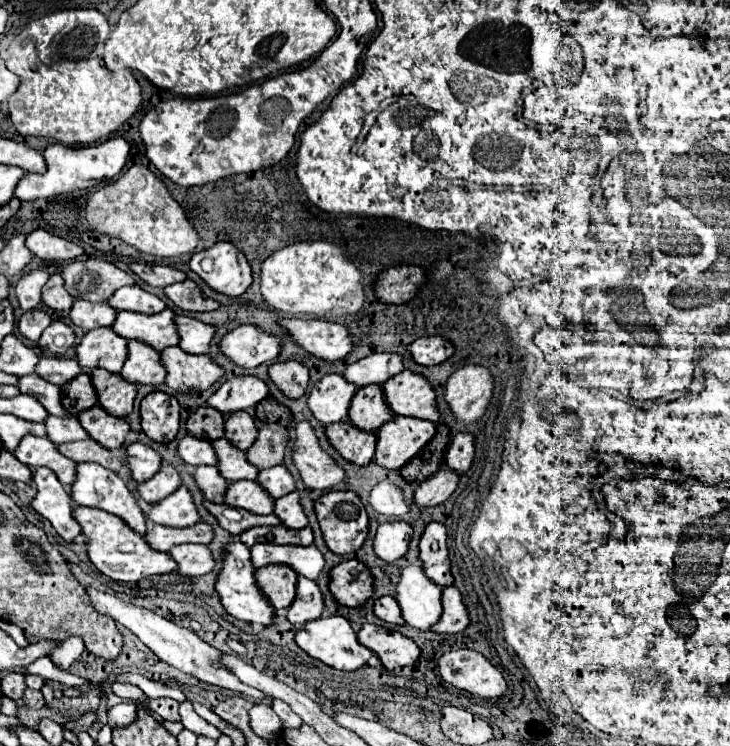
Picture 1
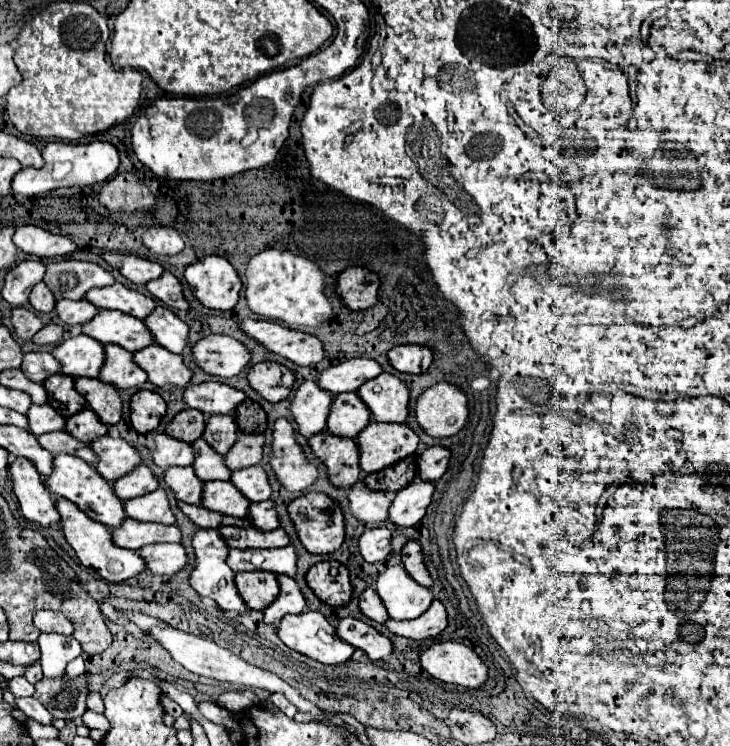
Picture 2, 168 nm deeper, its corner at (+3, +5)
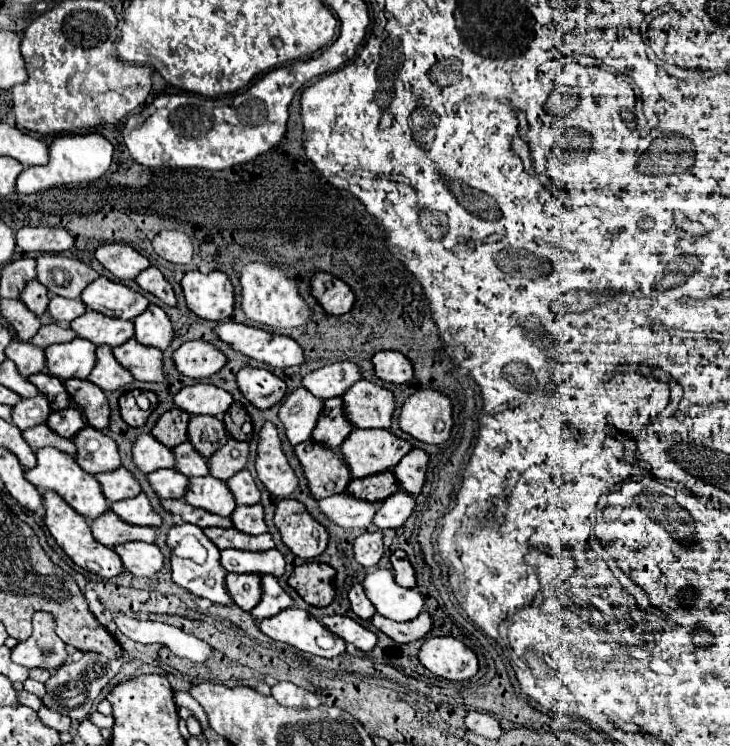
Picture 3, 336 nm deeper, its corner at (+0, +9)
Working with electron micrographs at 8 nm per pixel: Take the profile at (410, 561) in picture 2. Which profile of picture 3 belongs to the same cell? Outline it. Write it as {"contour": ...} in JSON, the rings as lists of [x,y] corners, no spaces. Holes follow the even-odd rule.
{"contour":[[[398,549],[392,553],[390,561],[392,561],[392,569],[396,573],[396,581],[404,587],[416,587],[416,571],[414,571],[408,555],[402,549]]]}

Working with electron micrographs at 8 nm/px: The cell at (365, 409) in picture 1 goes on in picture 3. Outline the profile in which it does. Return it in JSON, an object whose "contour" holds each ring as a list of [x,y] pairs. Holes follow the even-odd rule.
{"contour":[[[334,397],[330,401],[324,401],[324,409],[318,417],[312,439],[330,447],[330,449],[338,449],[350,433],[352,433],[352,427],[350,427],[350,421],[346,417],[344,399]]]}

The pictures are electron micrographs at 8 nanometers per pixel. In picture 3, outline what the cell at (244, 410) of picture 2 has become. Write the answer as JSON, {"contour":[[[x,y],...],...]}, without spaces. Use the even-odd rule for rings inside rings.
{"contour":[[[240,401],[232,403],[232,407],[226,411],[222,421],[224,421],[224,425],[232,437],[236,437],[240,441],[252,439],[252,419]]]}

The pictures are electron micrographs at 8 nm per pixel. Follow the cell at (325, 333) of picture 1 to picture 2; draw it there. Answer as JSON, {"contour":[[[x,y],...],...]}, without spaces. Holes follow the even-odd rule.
{"contour":[[[245,319],[239,323],[239,329],[251,339],[255,339],[259,345],[263,345],[267,351],[277,353],[293,361],[295,365],[315,367],[325,357],[323,345],[317,337],[293,331],[273,321]]]}

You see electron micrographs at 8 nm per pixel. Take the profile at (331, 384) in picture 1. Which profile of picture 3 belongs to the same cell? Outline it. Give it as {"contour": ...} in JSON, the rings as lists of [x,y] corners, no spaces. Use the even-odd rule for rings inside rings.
{"contour":[[[298,387],[282,401],[278,415],[280,421],[284,423],[286,437],[292,445],[308,441],[312,437],[312,429],[318,421],[322,405],[324,401],[320,397],[314,397],[304,387]]]}

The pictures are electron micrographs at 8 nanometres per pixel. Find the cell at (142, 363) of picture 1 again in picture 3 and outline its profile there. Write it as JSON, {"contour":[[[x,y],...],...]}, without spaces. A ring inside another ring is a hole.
{"contour":[[[100,345],[96,349],[96,367],[92,369],[90,377],[92,383],[96,383],[100,389],[104,389],[106,393],[116,391],[124,385],[130,385],[134,381],[132,373],[126,371],[112,355],[112,347],[110,345]]]}

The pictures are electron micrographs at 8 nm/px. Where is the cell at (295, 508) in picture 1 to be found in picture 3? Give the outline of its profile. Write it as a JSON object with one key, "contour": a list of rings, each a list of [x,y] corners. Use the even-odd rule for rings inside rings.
{"contour":[[[260,503],[256,505],[238,505],[230,517],[234,521],[234,527],[248,533],[248,535],[260,535],[266,533],[268,527],[264,523],[264,507]]]}

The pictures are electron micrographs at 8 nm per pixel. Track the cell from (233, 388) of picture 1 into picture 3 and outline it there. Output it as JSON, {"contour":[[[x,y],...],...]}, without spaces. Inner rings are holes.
{"contour":[[[194,383],[190,387],[182,387],[174,397],[176,407],[180,407],[182,411],[190,415],[214,415],[214,417],[222,417],[232,405],[232,401],[234,399],[228,391],[208,383]]]}

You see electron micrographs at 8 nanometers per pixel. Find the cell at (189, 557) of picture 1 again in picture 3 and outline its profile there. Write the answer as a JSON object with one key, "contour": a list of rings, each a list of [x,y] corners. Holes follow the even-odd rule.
{"contour":[[[132,541],[114,549],[122,557],[124,569],[136,577],[152,577],[164,567],[164,553],[154,543]]]}

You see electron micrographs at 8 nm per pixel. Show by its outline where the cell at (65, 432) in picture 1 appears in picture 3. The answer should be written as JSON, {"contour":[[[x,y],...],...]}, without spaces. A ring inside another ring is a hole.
{"contour":[[[38,395],[34,399],[20,399],[12,411],[12,423],[24,431],[24,429],[36,427],[40,423],[46,423],[50,413],[52,413],[52,409],[44,395]]]}

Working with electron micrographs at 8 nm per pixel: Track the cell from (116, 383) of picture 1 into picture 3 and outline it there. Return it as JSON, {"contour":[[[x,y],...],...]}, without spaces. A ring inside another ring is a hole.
{"contour":[[[66,379],[66,391],[80,405],[88,425],[106,429],[110,425],[110,405],[102,389],[88,379]]]}

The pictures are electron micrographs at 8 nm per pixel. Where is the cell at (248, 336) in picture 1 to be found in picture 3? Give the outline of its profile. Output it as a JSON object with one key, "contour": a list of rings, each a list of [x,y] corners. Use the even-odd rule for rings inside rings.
{"contour":[[[194,339],[176,349],[174,363],[182,375],[192,379],[206,379],[222,371],[228,363],[228,357],[216,345],[204,339]]]}

